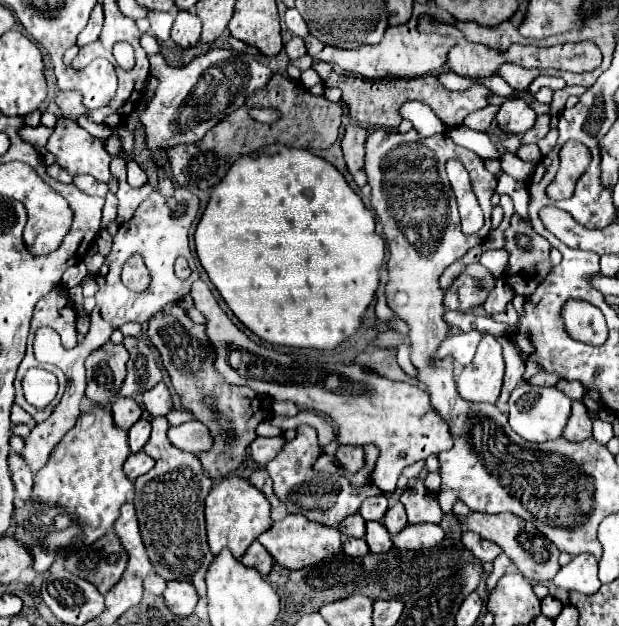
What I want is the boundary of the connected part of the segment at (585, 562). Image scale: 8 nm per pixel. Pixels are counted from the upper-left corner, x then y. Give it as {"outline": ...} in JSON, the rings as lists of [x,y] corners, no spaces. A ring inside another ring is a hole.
{"outline":[[[590,553],[576,555],[568,565],[560,567],[560,571],[554,577],[556,587],[562,587],[566,591],[578,591],[584,595],[592,595],[600,587],[598,579],[598,561]]]}

